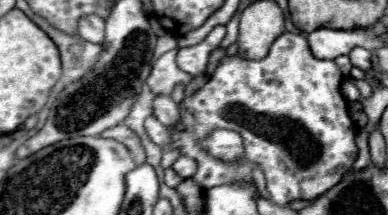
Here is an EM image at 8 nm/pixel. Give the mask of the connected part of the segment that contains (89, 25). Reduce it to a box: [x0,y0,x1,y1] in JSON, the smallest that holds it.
[78,16,104,44]

